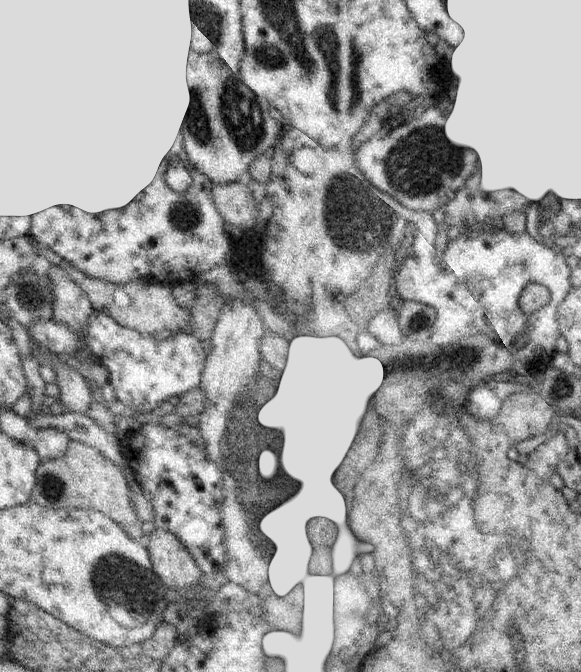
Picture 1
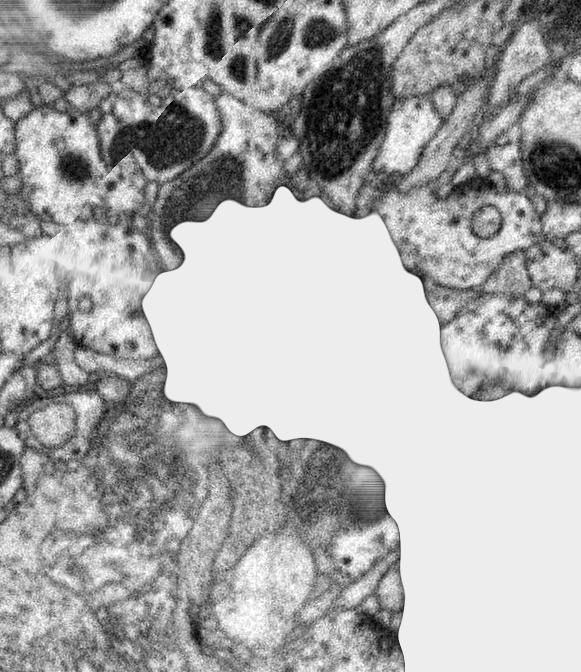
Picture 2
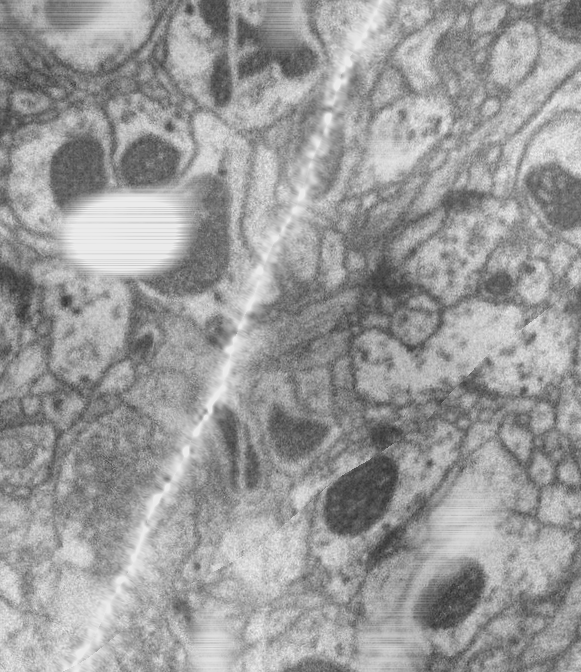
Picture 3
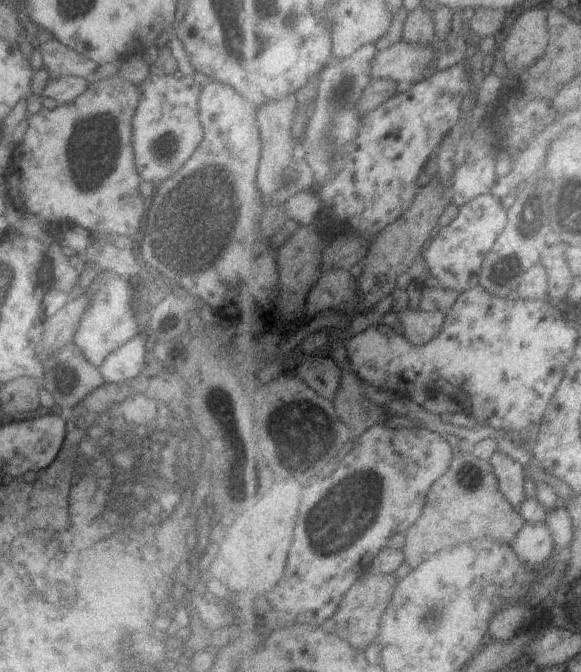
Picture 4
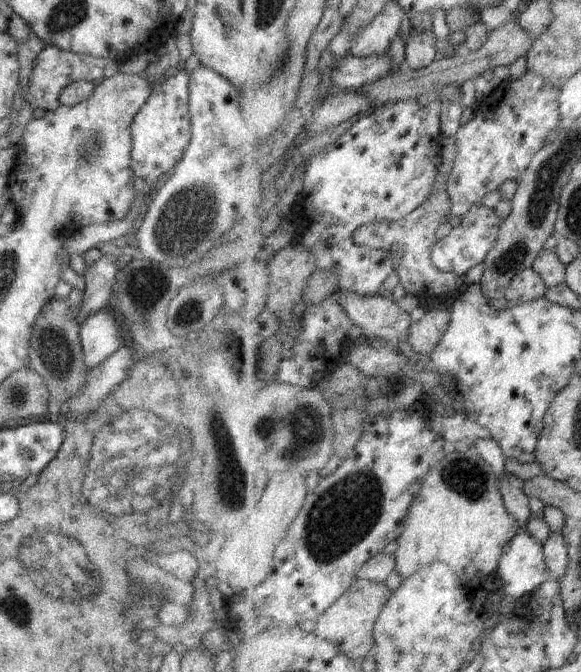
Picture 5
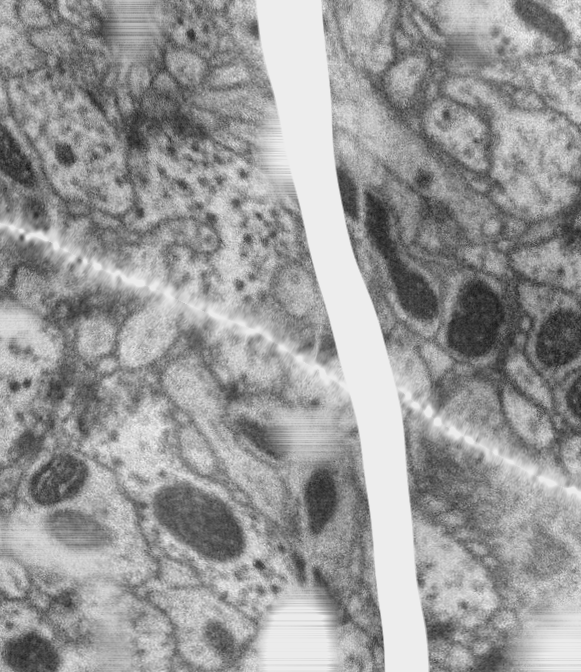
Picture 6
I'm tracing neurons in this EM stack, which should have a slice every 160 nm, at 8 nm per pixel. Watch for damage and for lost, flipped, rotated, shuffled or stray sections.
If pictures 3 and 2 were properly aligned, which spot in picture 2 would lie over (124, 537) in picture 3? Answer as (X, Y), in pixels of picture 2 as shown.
(156, 510)

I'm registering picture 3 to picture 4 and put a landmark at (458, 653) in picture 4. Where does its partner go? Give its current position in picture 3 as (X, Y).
(473, 636)

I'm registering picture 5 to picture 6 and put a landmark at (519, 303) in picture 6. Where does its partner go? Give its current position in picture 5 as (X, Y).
(92, 300)

